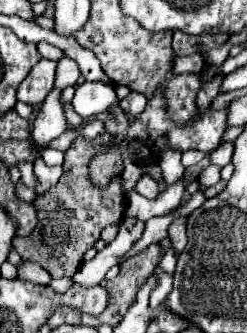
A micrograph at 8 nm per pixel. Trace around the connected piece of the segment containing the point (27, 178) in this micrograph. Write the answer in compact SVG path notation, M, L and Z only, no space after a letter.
M18 163L18 167L20 167L20 173L22 173L22 181L24 181L28 187L38 185L38 179L36 179L36 175L34 175L32 163Z

